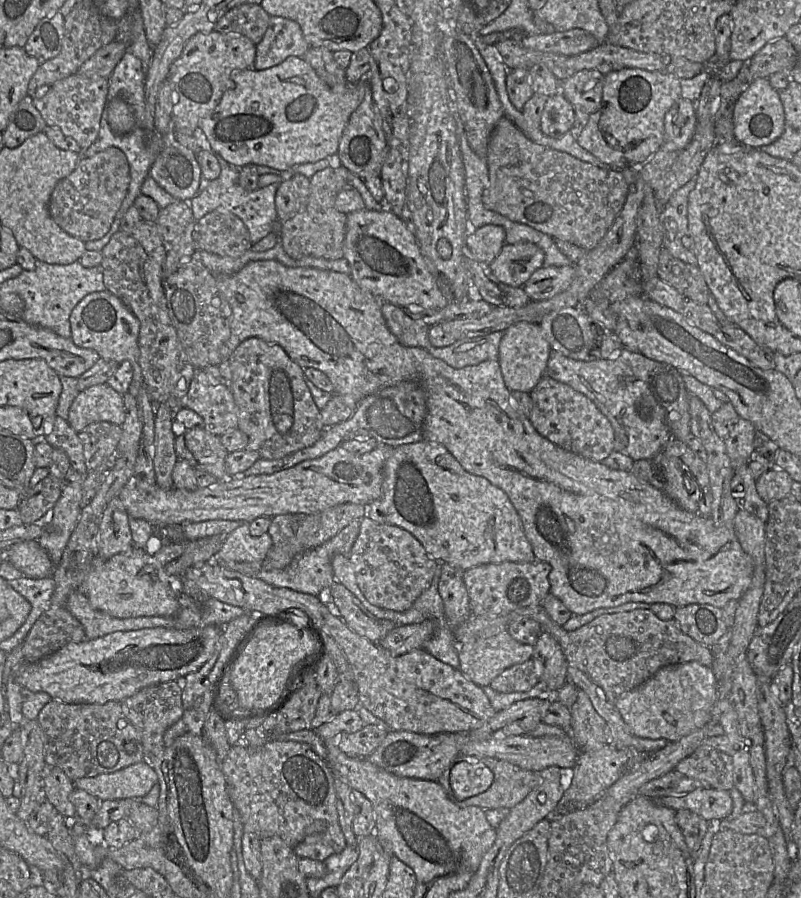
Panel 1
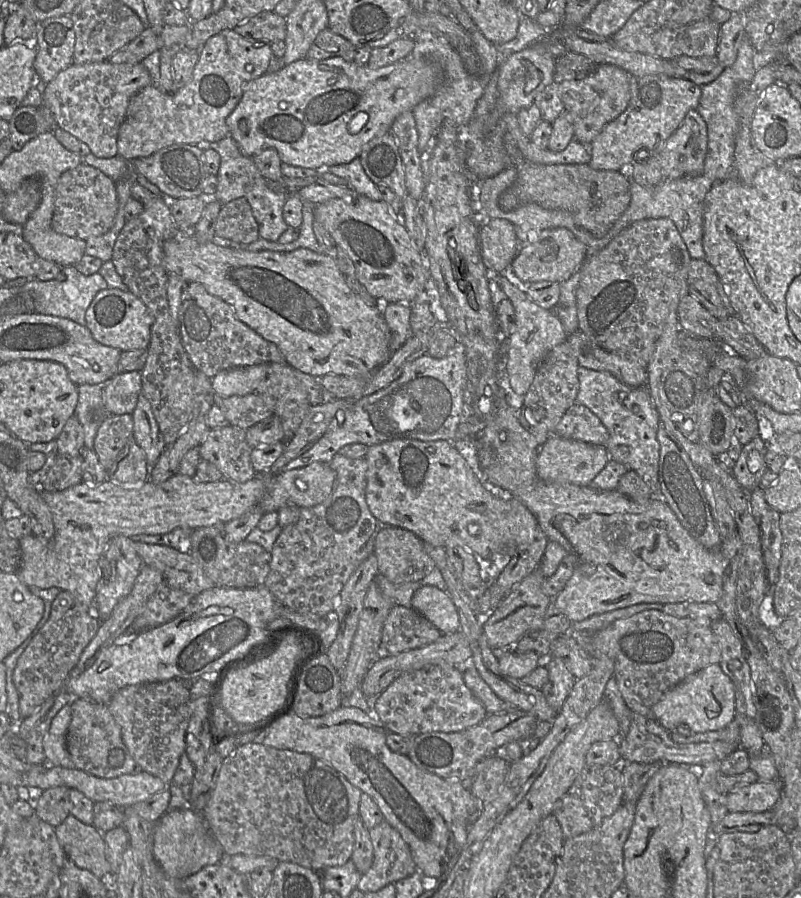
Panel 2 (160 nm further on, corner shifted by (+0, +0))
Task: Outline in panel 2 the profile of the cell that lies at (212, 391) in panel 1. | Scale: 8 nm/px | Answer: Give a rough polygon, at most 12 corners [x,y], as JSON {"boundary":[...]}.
{"boundary":[[258,394],[222,398],[230,426],[248,429],[274,416],[273,400]]}

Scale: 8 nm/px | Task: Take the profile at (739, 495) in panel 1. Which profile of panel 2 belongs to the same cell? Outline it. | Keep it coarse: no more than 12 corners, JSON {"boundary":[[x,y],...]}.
{"boundary":[[764,489],[748,493],[760,530],[767,579],[777,582],[781,559],[781,513]]}

